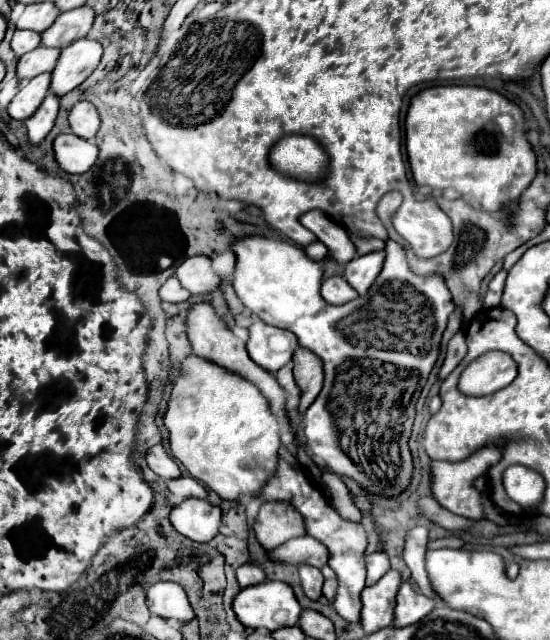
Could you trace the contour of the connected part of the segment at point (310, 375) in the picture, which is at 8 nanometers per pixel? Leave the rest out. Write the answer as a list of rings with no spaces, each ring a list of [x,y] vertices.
[[[298,349],[294,355],[294,379],[296,385],[302,391],[302,399],[300,399],[300,413],[304,413],[318,397],[318,393],[322,391],[322,383],[324,383],[324,371],[322,371],[322,361],[310,353],[308,349]]]

